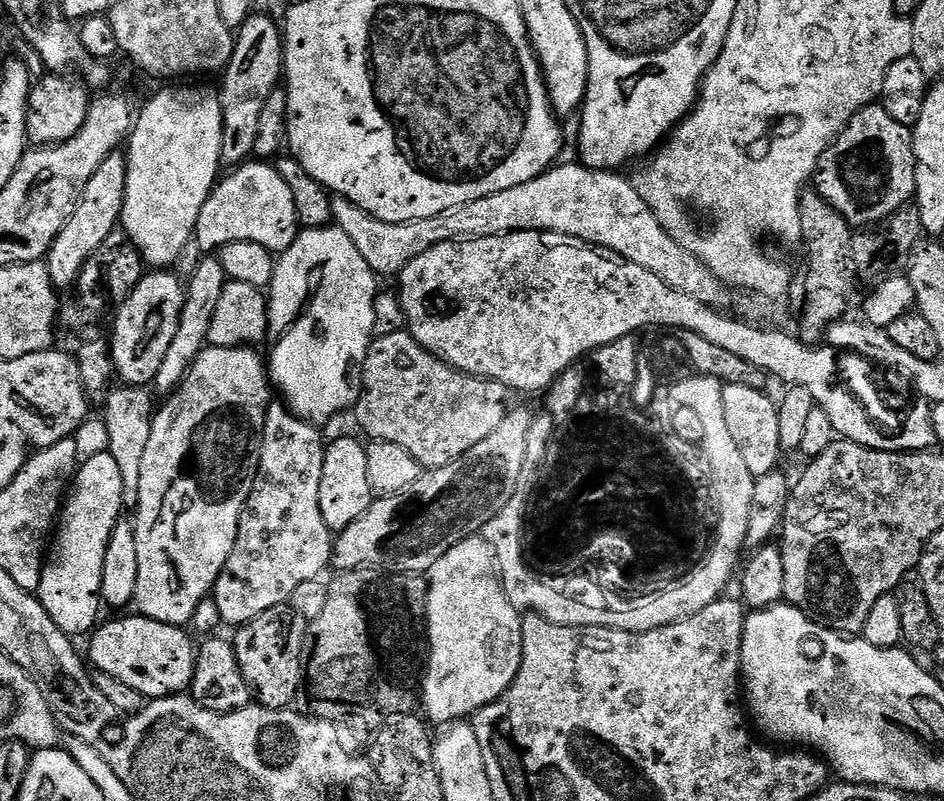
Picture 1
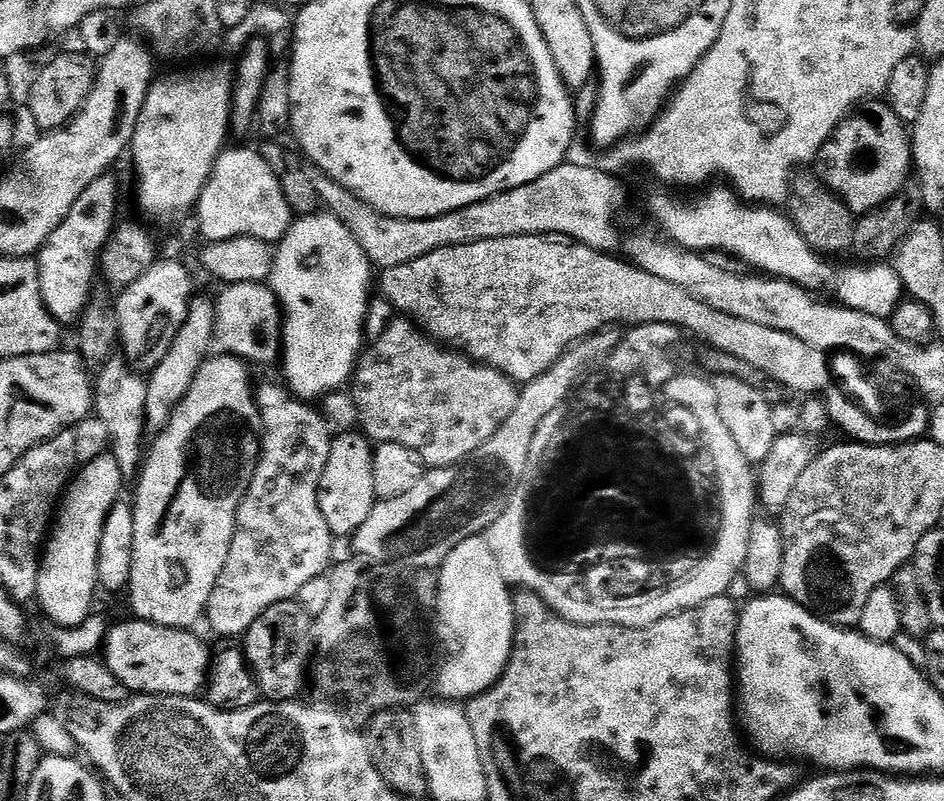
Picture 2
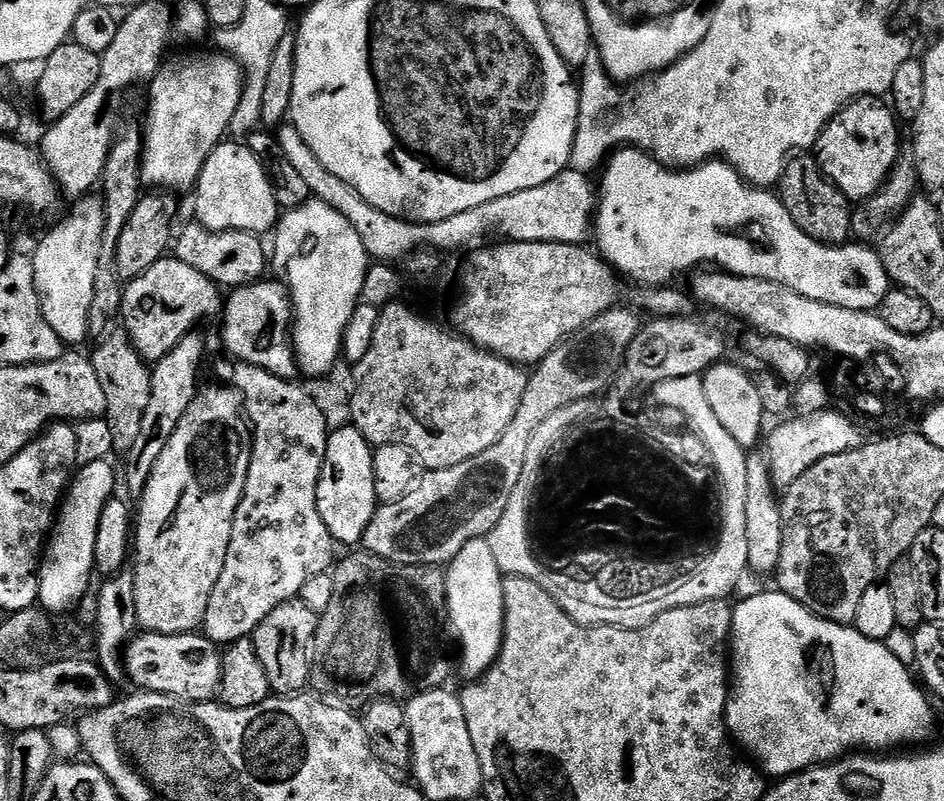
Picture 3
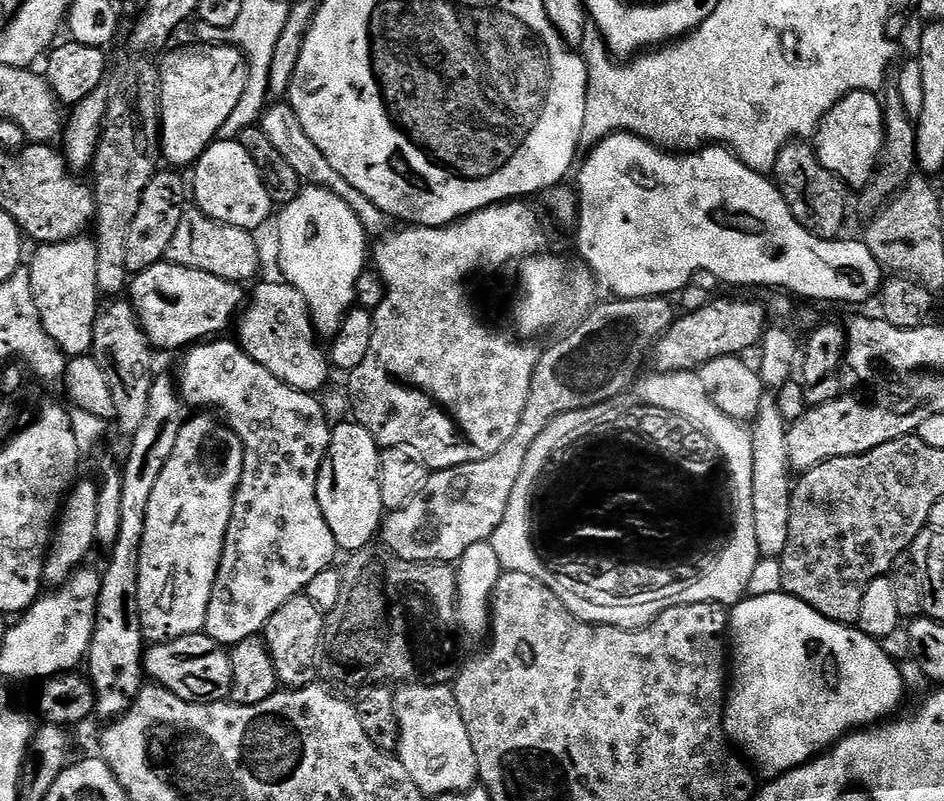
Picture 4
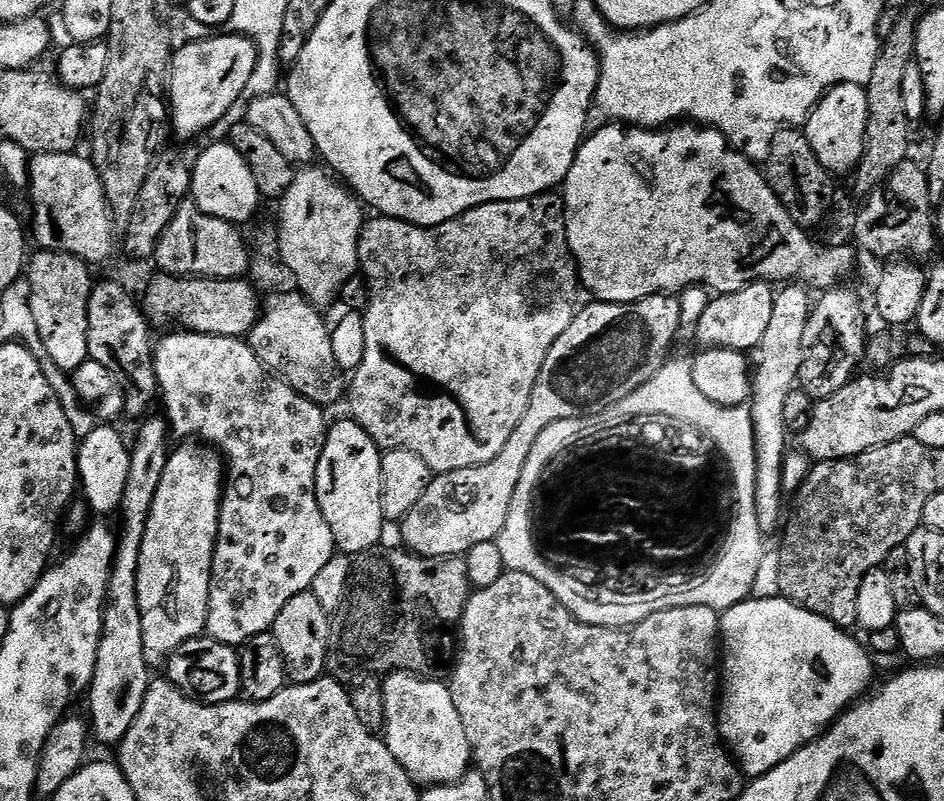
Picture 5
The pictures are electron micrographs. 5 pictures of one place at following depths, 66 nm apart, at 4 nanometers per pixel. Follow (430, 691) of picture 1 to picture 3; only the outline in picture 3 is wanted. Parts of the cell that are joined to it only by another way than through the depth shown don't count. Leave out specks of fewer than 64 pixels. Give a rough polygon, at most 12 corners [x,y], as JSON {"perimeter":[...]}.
{"perimeter":[[487,539],[447,565],[458,672],[480,679],[504,641],[504,581]]}

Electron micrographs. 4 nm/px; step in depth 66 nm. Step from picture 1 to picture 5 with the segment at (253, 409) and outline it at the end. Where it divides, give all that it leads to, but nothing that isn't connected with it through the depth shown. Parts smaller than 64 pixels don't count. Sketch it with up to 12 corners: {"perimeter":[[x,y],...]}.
{"perimeter":[[171,449],[138,558],[143,654],[205,635],[226,464]]}

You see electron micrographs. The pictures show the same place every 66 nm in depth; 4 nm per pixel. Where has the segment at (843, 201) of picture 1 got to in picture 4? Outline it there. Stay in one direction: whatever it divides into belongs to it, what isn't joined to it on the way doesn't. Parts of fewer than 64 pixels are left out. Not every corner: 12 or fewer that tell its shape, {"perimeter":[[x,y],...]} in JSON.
{"perimeter":[[876,92],[846,94],[814,133],[816,157],[866,186],[884,142]]}

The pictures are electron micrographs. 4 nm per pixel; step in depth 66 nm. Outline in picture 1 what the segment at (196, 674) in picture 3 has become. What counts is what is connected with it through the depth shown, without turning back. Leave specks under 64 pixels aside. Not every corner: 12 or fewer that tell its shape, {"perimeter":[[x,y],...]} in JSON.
{"perimeter":[[139,614],[91,633],[93,669],[145,698],[192,687],[197,645]]}

